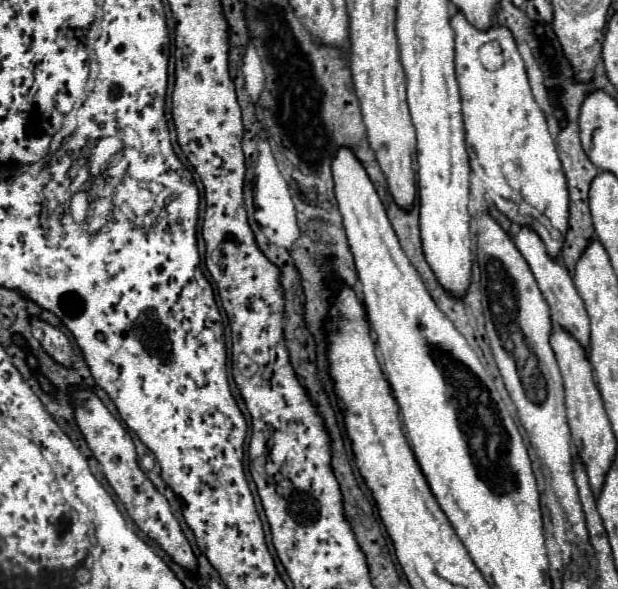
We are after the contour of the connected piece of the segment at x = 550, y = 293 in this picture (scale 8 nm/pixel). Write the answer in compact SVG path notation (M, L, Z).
M522 226L520 234L514 238L514 244L516 244L516 248L520 250L520 254L524 256L524 260L528 262L528 266L530 266L530 270L532 270L536 282L538 282L538 288L540 288L544 300L546 300L548 306L550 306L552 322L554 322L556 326L562 326L564 330L568 330L568 332L588 350L588 346L590 346L590 320L588 320L584 302L582 302L582 298L578 296L578 292L576 292L576 288L574 288L574 282L572 282L568 270L566 270L564 266L560 266L554 258L548 256L548 252L546 252L546 248L544 248L540 236L538 236L534 230L526 228L526 226Z

